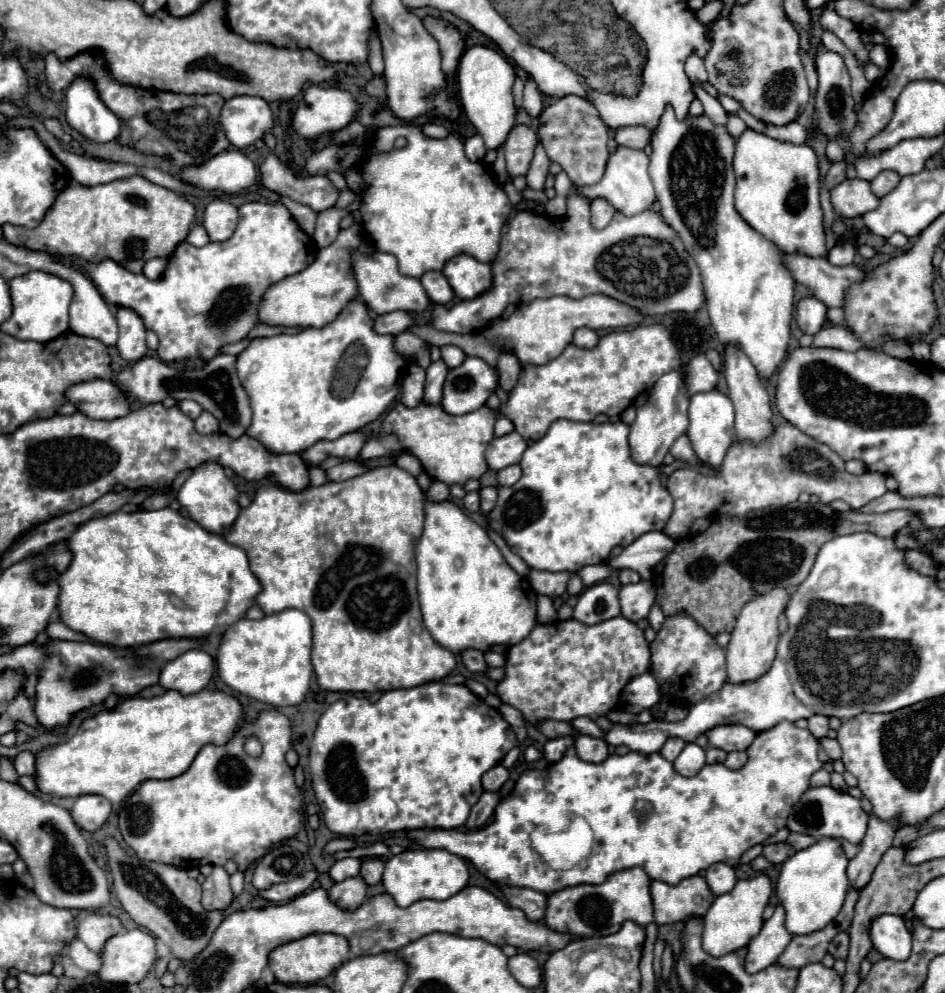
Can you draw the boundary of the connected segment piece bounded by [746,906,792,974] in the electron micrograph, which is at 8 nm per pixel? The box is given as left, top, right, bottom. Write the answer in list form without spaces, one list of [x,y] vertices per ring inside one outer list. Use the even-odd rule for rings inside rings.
[[[776,906],[774,916],[764,922],[758,936],[754,936],[746,946],[746,970],[754,974],[774,964],[790,940],[792,936],[784,928],[784,908]]]

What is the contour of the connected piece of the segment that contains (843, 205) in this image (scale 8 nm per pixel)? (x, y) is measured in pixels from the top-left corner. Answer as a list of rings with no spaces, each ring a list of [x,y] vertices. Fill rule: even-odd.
[[[844,180],[832,192],[832,206],[842,218],[858,218],[870,210],[876,210],[880,200],[872,192],[868,180]]]

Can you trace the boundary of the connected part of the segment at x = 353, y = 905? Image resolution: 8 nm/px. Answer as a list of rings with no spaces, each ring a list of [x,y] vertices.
[[[360,876],[352,880],[344,880],[340,884],[334,884],[328,890],[328,898],[342,910],[356,910],[366,900],[366,884],[360,880]]]

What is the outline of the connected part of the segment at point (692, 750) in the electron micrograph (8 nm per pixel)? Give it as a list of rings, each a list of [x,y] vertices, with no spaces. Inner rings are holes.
[[[686,744],[680,756],[674,760],[674,770],[680,776],[696,776],[706,764],[704,750],[698,744]]]

